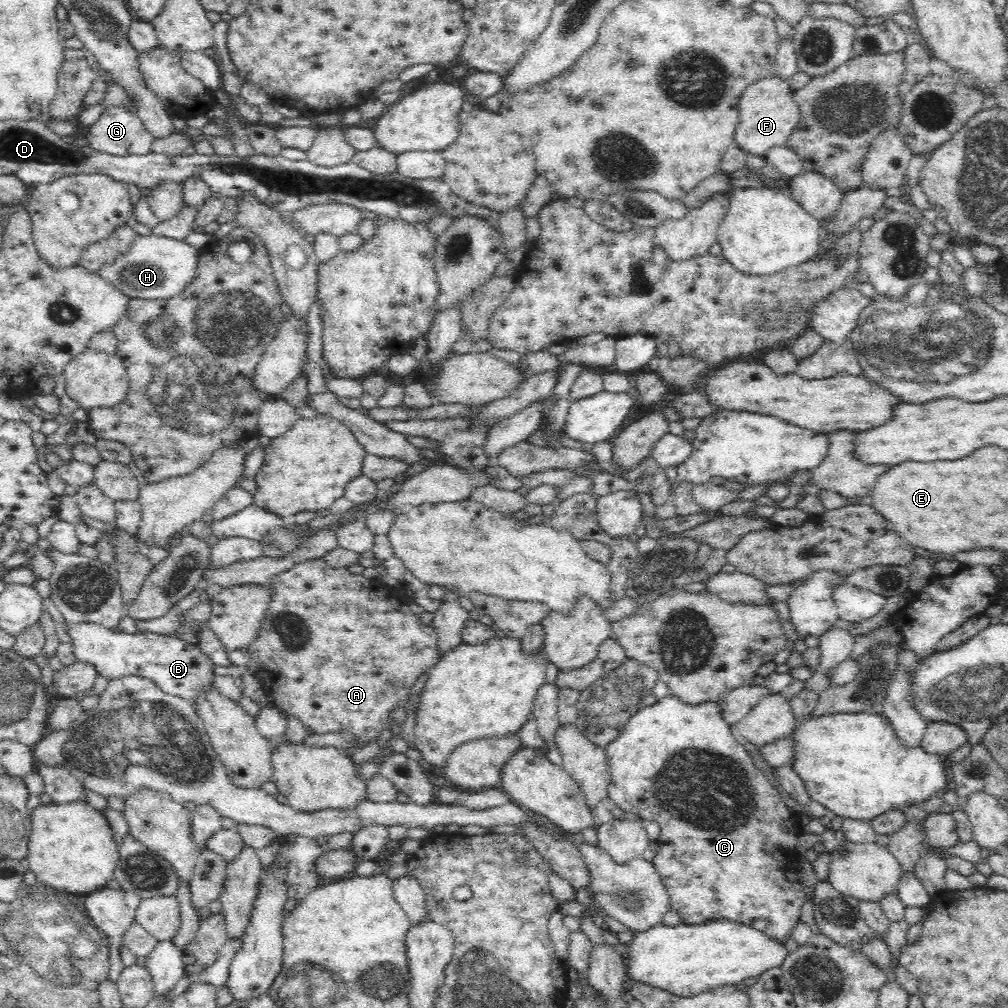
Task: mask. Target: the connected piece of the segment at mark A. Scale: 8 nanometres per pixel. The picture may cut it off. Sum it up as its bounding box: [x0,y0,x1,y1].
[247,559,442,746]

